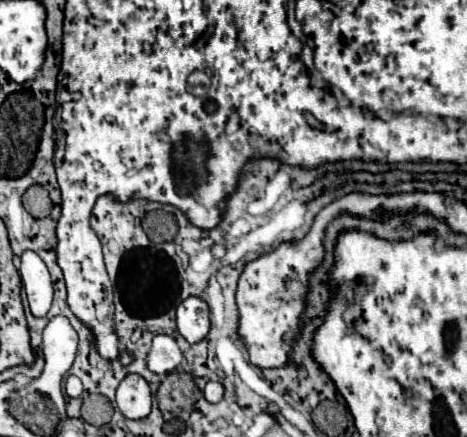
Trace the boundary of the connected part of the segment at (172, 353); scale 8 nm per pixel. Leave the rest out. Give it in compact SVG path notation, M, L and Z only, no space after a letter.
M154 336L150 352L146 356L146 364L156 374L172 372L180 364L180 348L170 336Z

